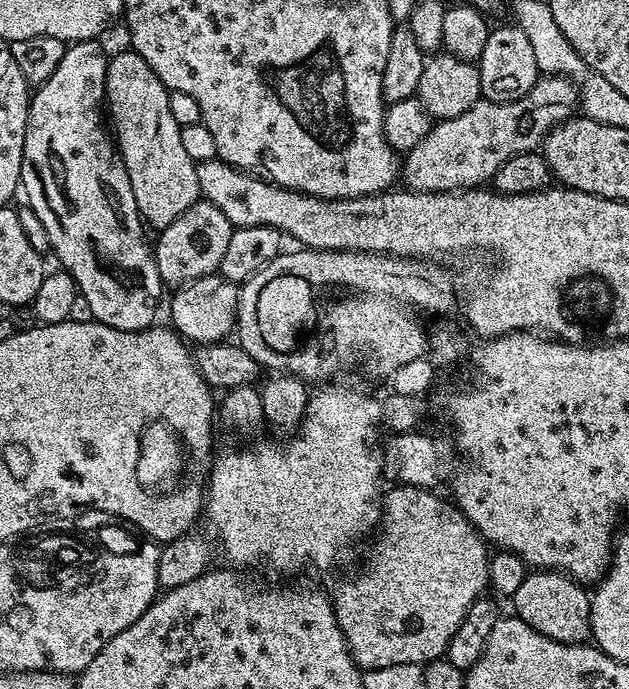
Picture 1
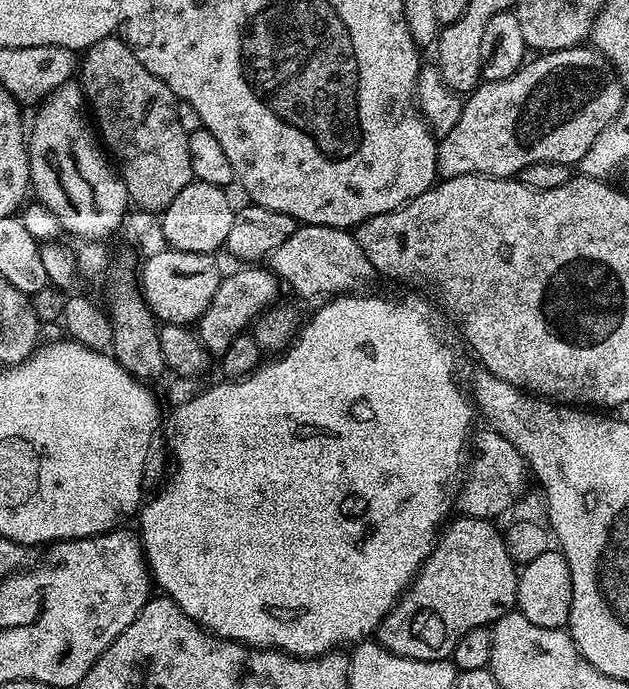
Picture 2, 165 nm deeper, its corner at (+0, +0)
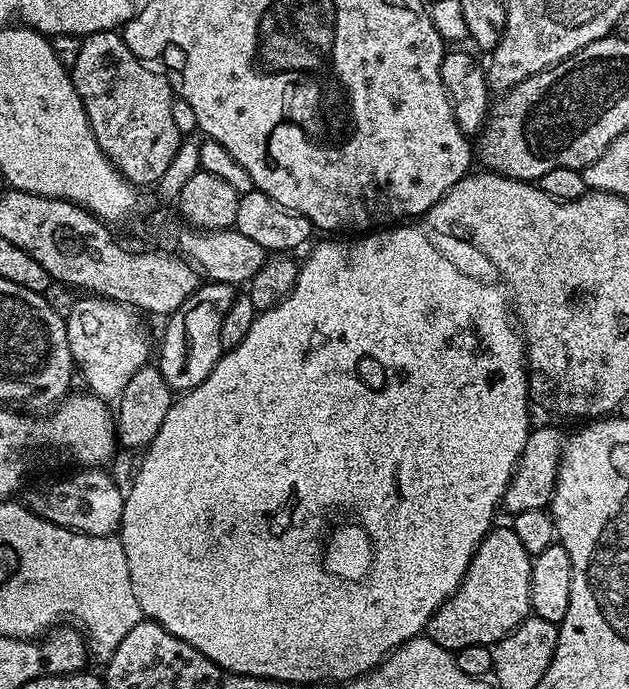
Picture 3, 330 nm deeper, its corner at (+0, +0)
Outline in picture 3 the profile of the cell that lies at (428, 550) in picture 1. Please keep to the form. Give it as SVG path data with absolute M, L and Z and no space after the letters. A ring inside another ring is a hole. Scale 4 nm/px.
M493 527L473 554L458 590L430 618L426 635L453 654L466 646L494 646L531 613L531 569L532 557L518 542L518 534L514 534L512 527Z

